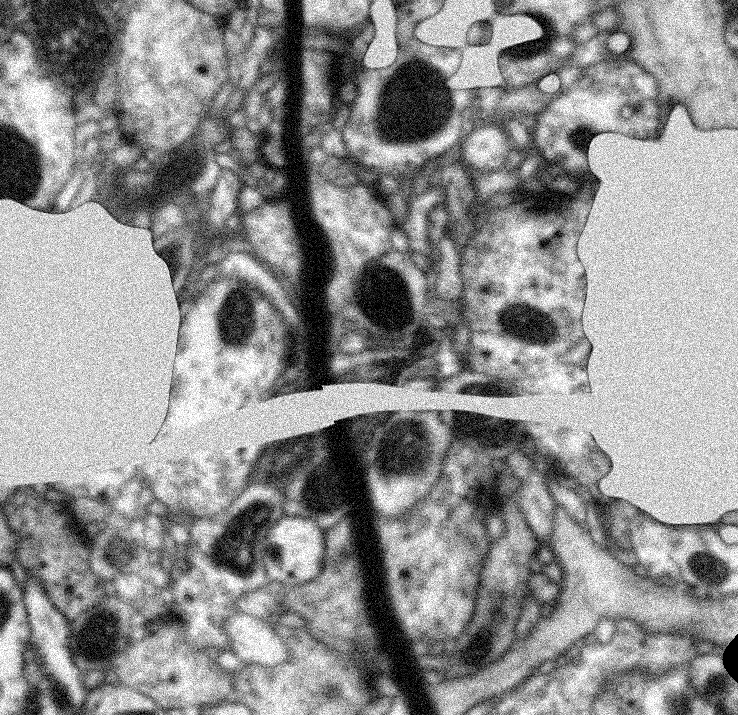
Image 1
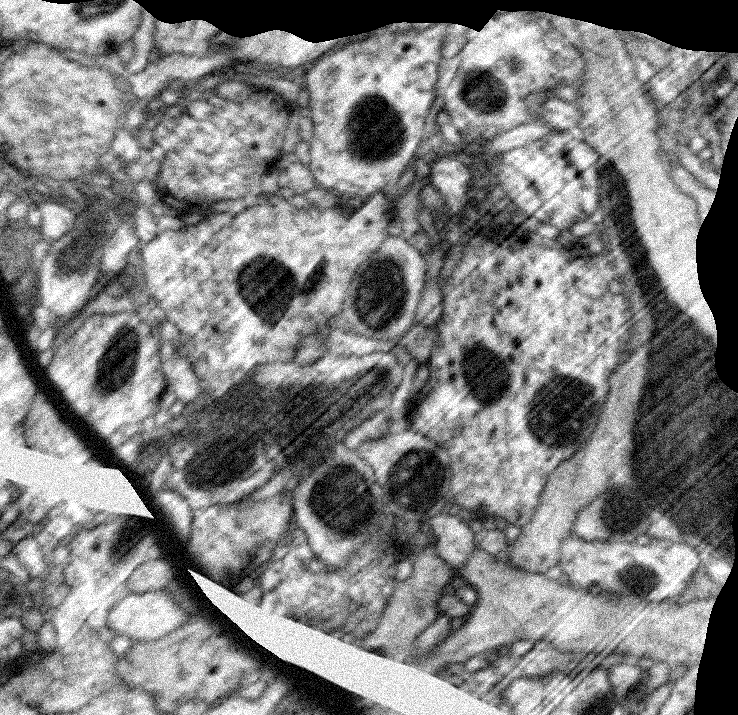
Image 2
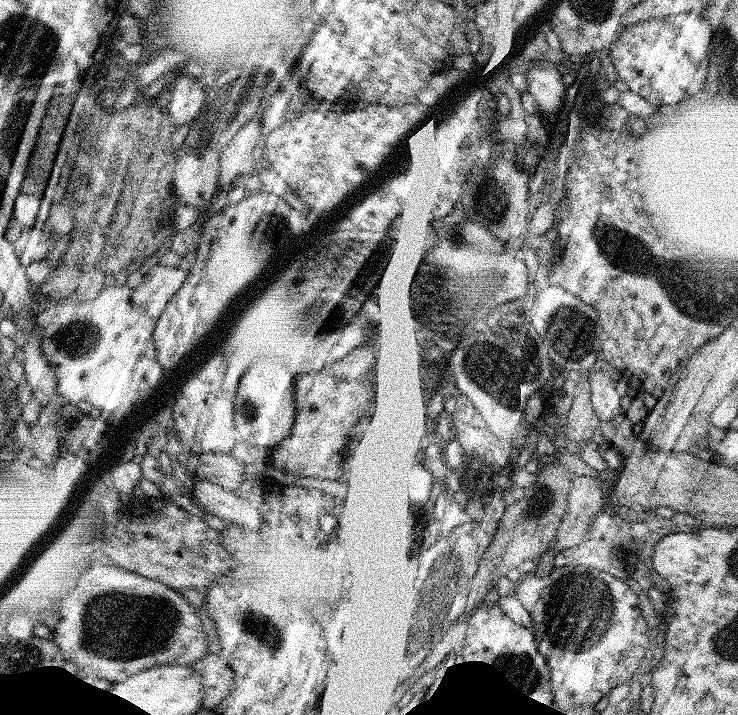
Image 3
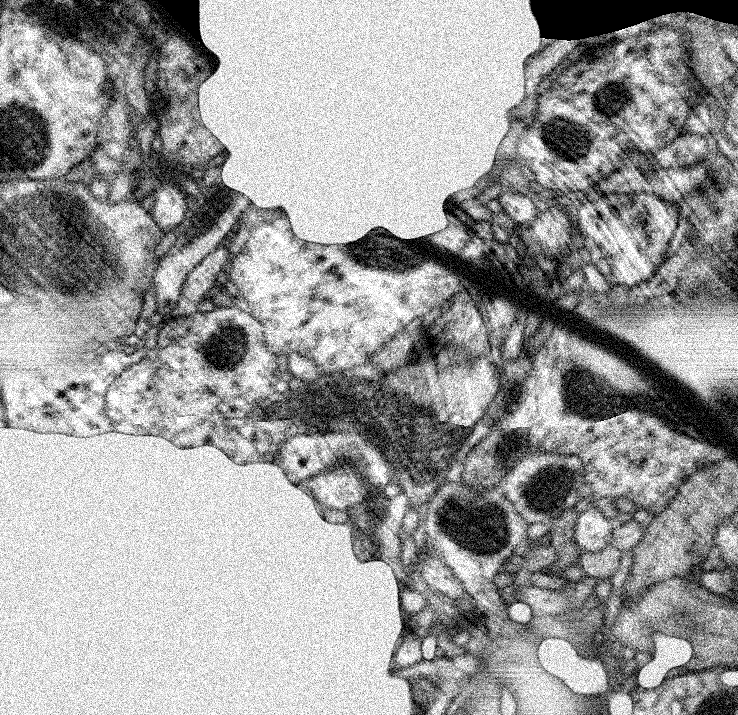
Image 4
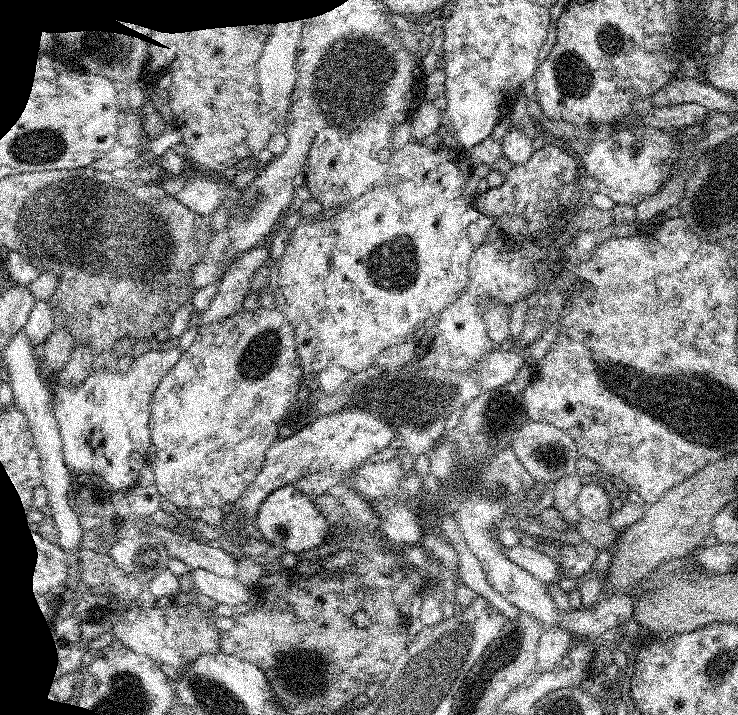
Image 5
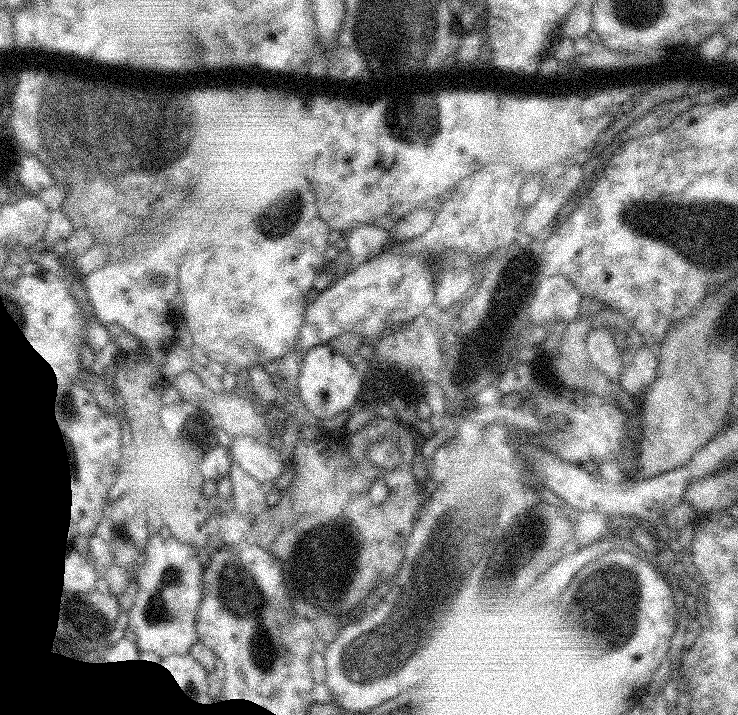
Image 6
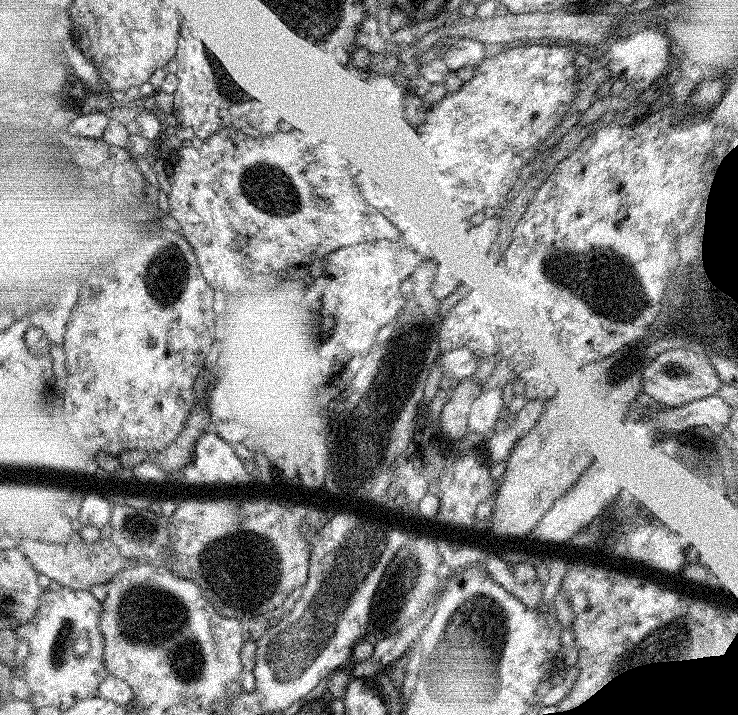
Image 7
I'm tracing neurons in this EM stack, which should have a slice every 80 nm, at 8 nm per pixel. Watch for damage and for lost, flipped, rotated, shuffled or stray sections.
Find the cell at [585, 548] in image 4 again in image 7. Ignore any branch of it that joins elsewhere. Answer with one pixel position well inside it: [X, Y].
[484, 414]

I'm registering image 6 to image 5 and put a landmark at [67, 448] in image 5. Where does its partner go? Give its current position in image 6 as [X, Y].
[95, 308]

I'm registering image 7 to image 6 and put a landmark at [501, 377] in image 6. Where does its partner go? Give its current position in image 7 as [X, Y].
[381, 469]

